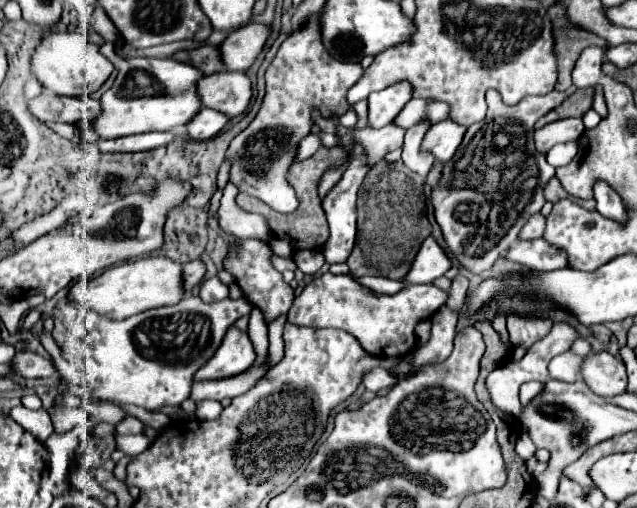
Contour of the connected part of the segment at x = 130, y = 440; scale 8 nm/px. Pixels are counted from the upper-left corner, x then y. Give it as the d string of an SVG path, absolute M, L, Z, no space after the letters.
M136 434L136 436L122 436L118 444L124 454L140 454L150 446L150 440L142 434Z

